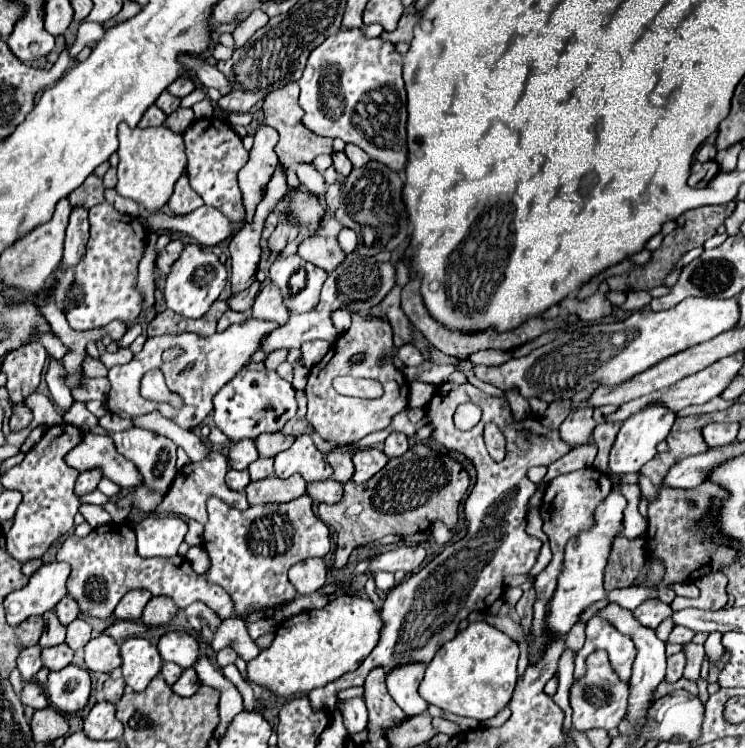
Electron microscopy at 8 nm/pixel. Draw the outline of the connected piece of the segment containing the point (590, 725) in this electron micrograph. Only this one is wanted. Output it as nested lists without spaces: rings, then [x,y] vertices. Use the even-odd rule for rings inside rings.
[[[594,651],[586,657],[586,675],[574,679],[570,685],[570,707],[572,707],[572,725],[578,731],[586,729],[612,729],[618,727],[620,719],[626,713],[628,705],[628,685],[622,683],[610,667],[606,651]]]

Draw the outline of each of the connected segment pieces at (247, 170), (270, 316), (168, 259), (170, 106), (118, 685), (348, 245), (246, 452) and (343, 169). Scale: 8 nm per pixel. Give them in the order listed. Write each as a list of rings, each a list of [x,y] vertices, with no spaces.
[[[266,123],[258,125],[256,135],[254,135],[254,145],[250,149],[250,159],[238,173],[240,189],[244,195],[246,221],[252,221],[252,213],[262,199],[262,189],[270,181],[278,165],[278,157],[274,153],[276,141],[278,141],[276,129],[268,127]]]
[[[268,283],[260,289],[260,293],[254,299],[252,305],[252,317],[254,319],[262,319],[262,321],[274,321],[280,326],[288,321],[288,311],[282,305],[282,295],[278,291],[276,285]]]
[[[180,239],[170,241],[170,243],[168,243],[160,253],[158,253],[158,257],[156,257],[156,267],[158,267],[162,273],[168,273],[170,265],[178,259],[182,247],[184,247],[184,243],[182,243]]]
[[[164,91],[158,99],[156,99],[156,105],[168,115],[168,113],[172,113],[172,111],[176,111],[178,109],[178,105],[180,105],[180,99],[178,97],[174,97],[174,95],[170,95],[168,91]]]
[[[108,677],[106,681],[104,681],[104,687],[102,687],[102,691],[104,691],[104,699],[106,701],[110,701],[110,703],[118,703],[118,699],[124,695],[124,679],[112,679],[112,677]]]
[[[342,229],[338,233],[338,243],[340,243],[340,247],[342,247],[344,253],[354,251],[354,247],[356,247],[356,233],[352,229]]]
[[[242,439],[240,443],[232,443],[228,449],[228,463],[232,469],[246,469],[256,459],[258,451],[252,439]]]
[[[334,151],[332,153],[332,161],[334,161],[334,169],[340,173],[340,175],[348,175],[348,171],[352,171],[352,163],[350,159],[342,153],[342,151]]]

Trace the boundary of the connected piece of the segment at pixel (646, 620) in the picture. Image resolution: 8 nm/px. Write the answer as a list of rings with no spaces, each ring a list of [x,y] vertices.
[[[650,599],[638,605],[633,613],[642,625],[655,630],[664,619],[672,616],[673,610],[660,599]]]

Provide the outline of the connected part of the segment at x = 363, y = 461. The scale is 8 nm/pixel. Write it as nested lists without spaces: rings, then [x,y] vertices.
[[[366,447],[366,449],[360,449],[360,451],[356,451],[352,455],[352,463],[354,463],[352,481],[354,483],[364,483],[388,463],[388,457],[382,451],[378,451],[378,449]]]

